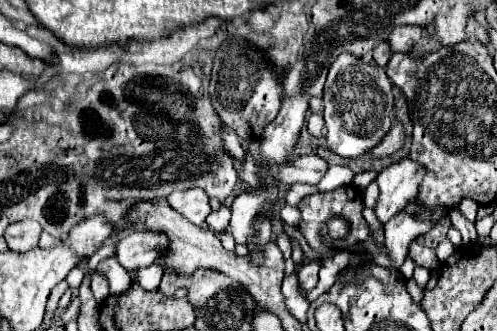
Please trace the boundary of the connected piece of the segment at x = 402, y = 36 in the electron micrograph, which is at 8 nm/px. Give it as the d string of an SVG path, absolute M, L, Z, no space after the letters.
M398 26L398 28L394 28L394 32L390 32L390 36L386 40L388 40L392 52L408 54L412 50L412 46L420 40L422 32L424 30L420 26Z

